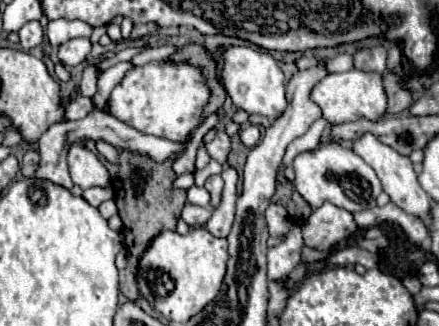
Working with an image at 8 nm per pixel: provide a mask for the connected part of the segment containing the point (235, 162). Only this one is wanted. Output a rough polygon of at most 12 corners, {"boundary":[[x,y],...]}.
{"boundary":[[238,135],[232,137],[228,163],[242,173],[250,149]]}

